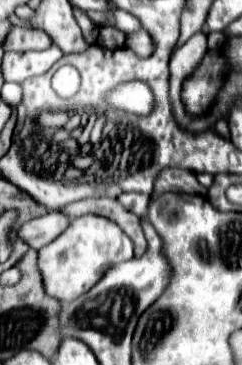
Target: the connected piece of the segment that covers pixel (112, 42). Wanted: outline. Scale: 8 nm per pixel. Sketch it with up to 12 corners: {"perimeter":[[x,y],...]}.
{"perimeter":[[99,27],[97,43],[107,49],[123,47],[125,35],[115,27]]}

